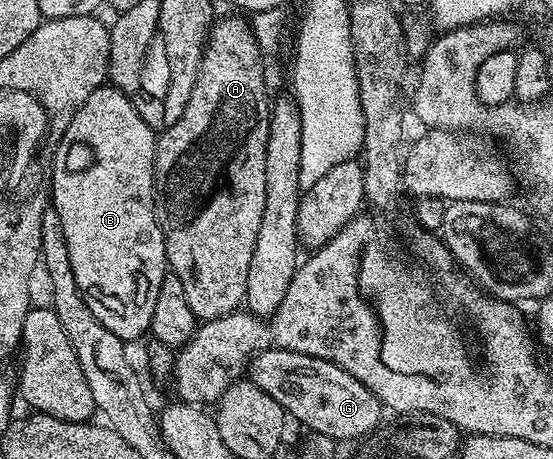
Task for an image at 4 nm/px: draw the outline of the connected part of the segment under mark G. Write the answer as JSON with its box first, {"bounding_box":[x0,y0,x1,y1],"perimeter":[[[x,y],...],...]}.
{"bounding_box":[249,349,385,443],"perimeter":[[[266,349],[251,361],[249,380],[261,387],[265,395],[273,395],[288,418],[296,417],[312,434],[329,436],[336,443],[373,432],[385,416],[383,404],[371,394],[365,383],[353,379],[353,375],[337,363],[313,355],[291,353],[287,349]]]}

